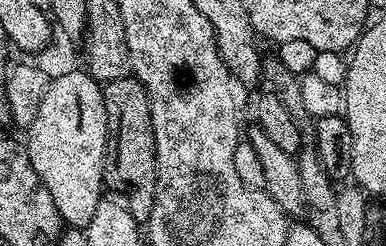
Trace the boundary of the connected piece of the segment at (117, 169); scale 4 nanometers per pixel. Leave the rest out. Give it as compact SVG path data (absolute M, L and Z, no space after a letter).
M127 76L105 83L102 95L106 113L105 185L124 199L128 212L139 224L149 223L156 196L156 144L146 90L137 78Z

